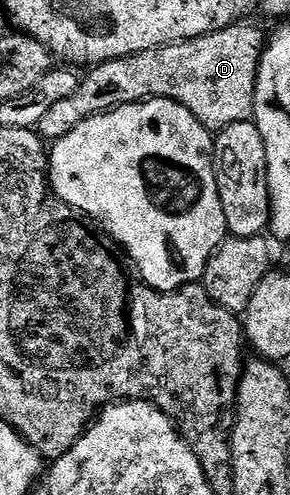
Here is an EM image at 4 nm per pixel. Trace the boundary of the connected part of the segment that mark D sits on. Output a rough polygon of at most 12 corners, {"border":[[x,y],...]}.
{"border":[[249,25],[94,65],[35,129],[56,140],[149,98],[210,132],[253,117]]}

